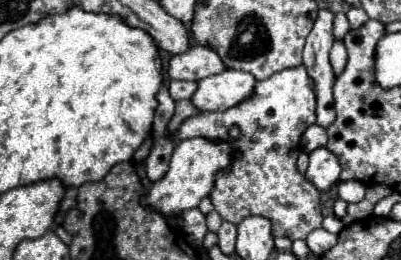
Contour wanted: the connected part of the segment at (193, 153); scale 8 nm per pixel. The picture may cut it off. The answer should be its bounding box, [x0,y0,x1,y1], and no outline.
[142,129,240,217]

